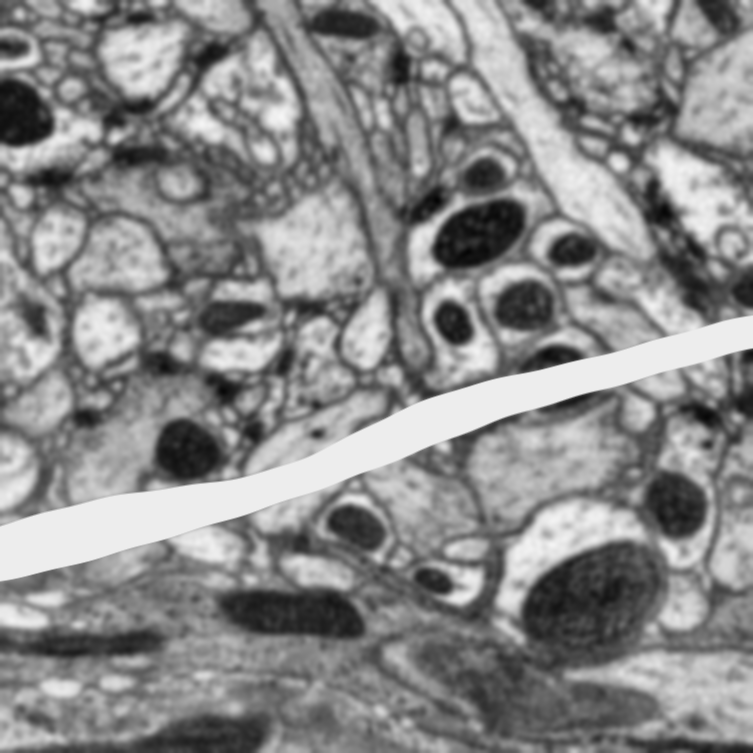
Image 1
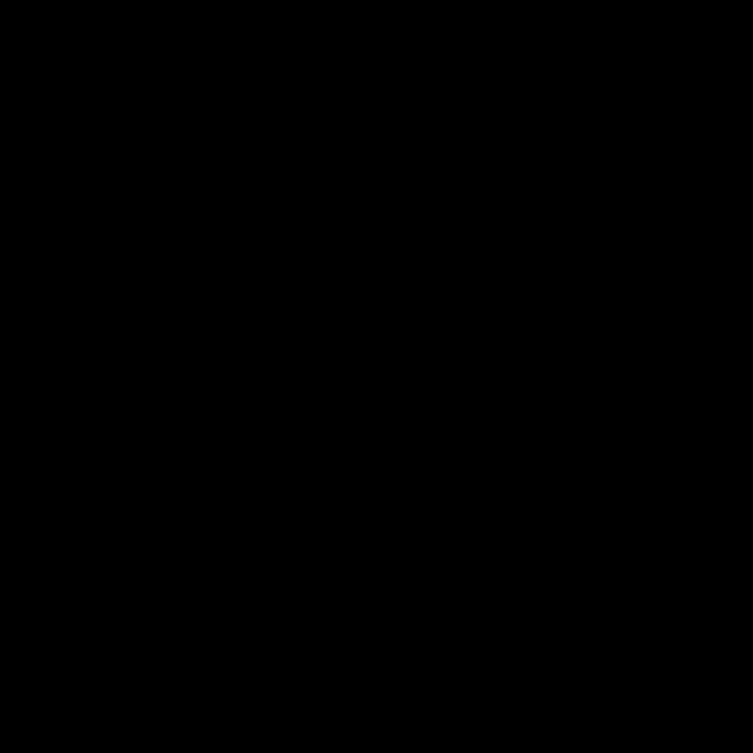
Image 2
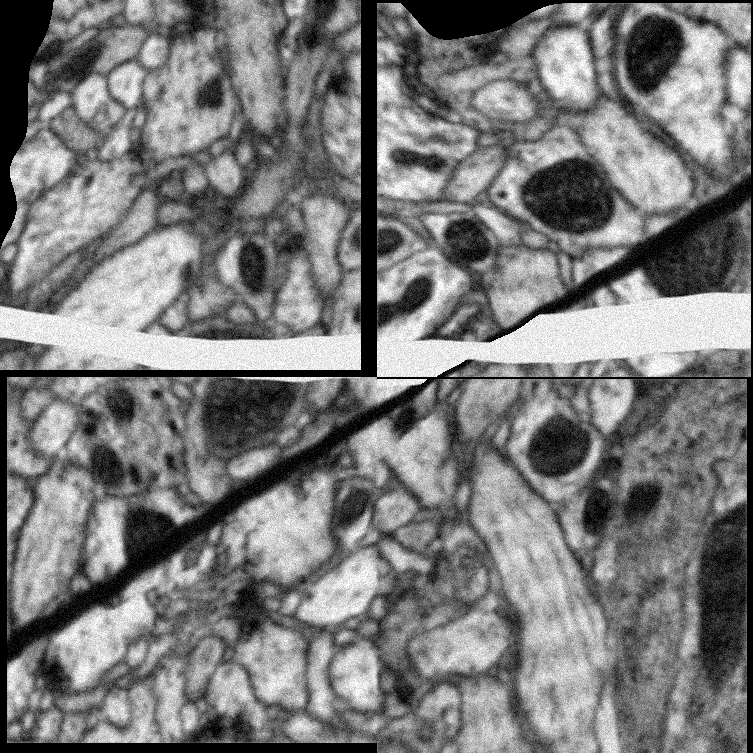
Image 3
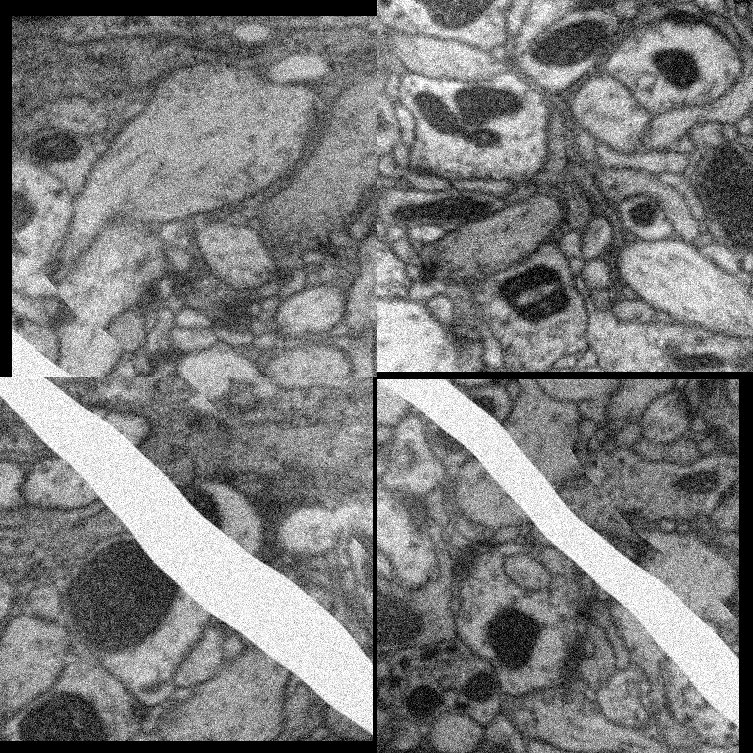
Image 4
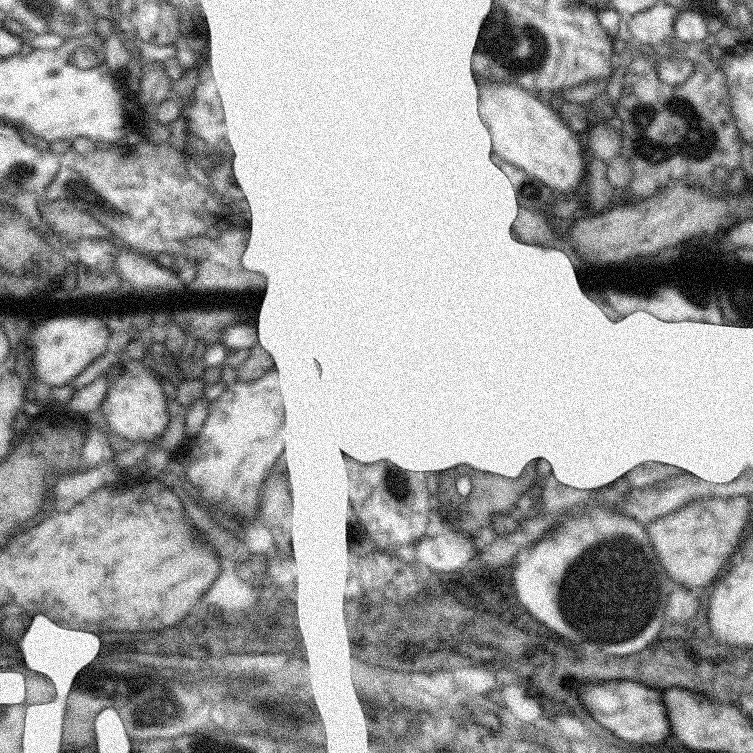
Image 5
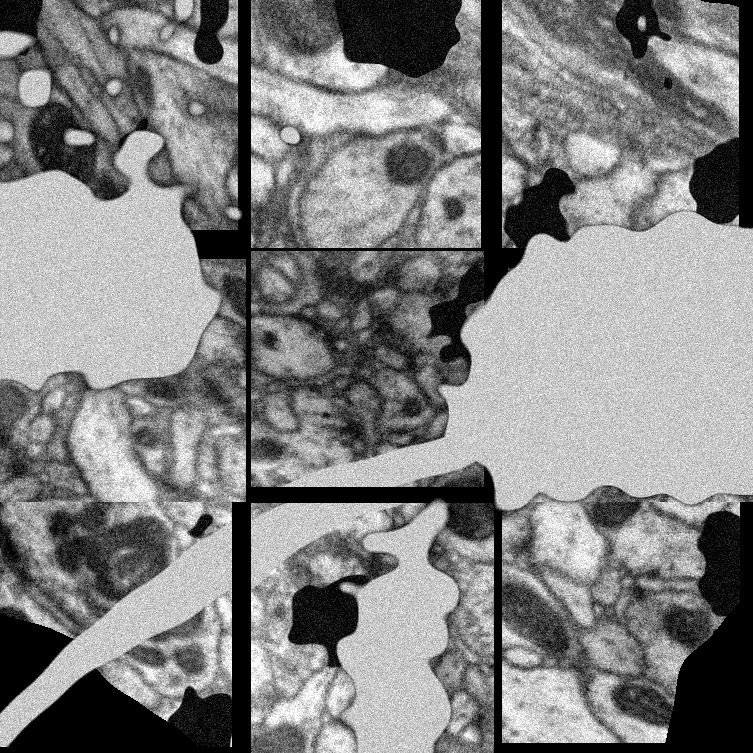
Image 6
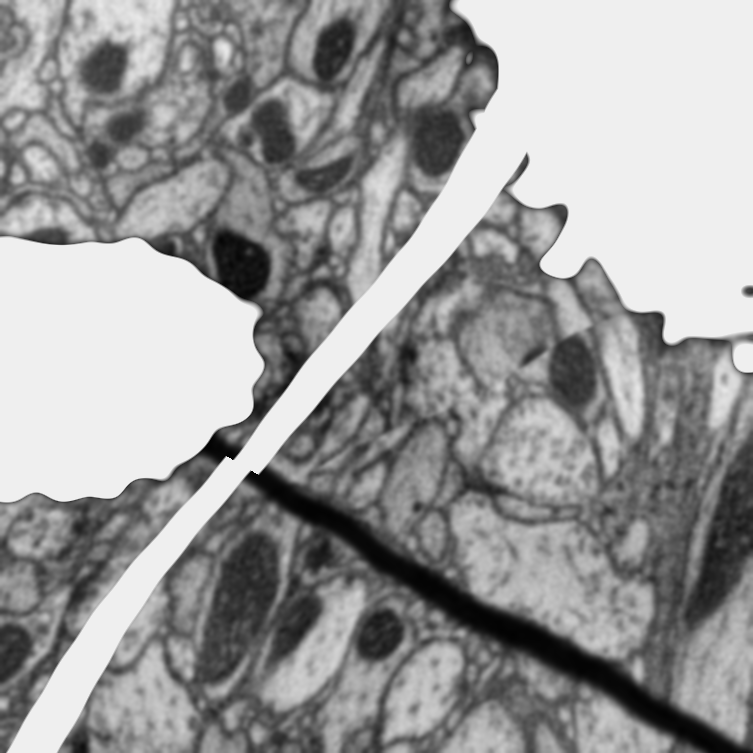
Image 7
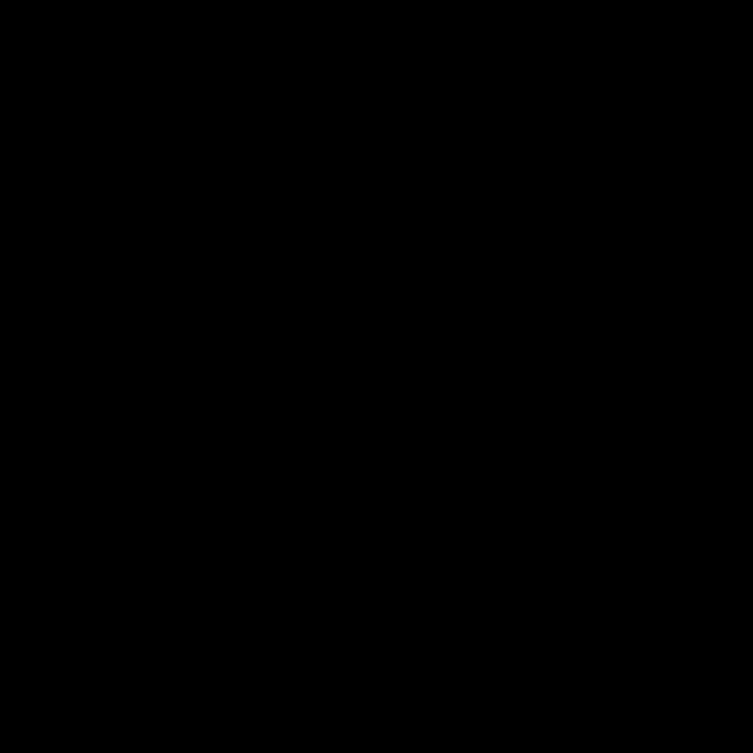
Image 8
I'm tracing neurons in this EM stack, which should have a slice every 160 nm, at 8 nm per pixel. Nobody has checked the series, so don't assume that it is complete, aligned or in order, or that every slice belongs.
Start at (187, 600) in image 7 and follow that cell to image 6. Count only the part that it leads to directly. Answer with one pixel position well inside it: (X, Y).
(447, 678)

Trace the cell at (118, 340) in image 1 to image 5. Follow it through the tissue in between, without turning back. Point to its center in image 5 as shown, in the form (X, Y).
(60, 349)

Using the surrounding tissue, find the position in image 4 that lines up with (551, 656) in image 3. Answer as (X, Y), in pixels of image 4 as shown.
(197, 162)

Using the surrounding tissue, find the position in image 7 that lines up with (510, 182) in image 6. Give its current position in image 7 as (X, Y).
(582, 481)

